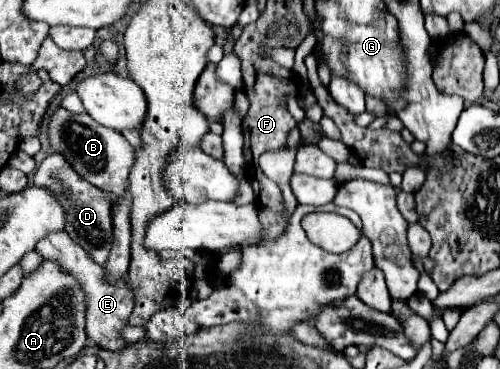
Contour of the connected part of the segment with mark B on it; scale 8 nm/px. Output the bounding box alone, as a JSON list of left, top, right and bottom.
[47,106,135,196]

